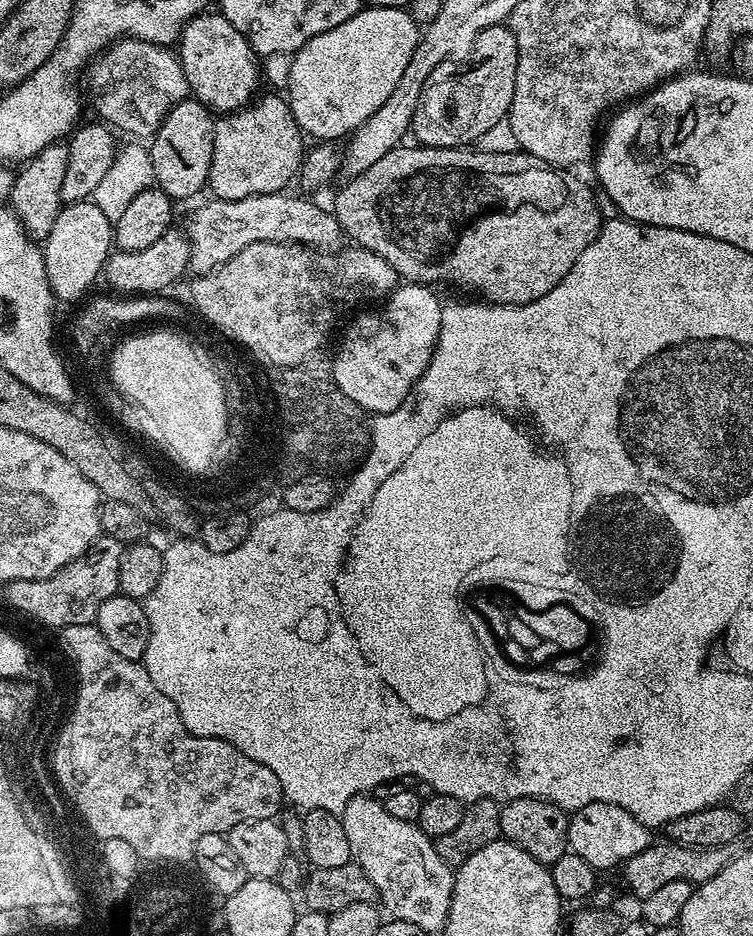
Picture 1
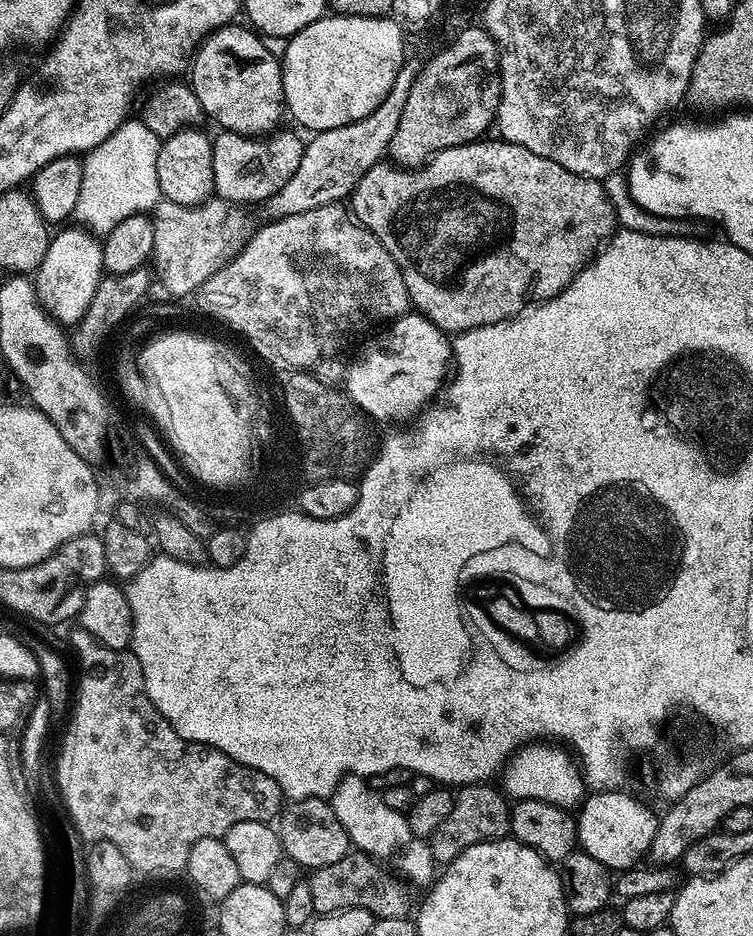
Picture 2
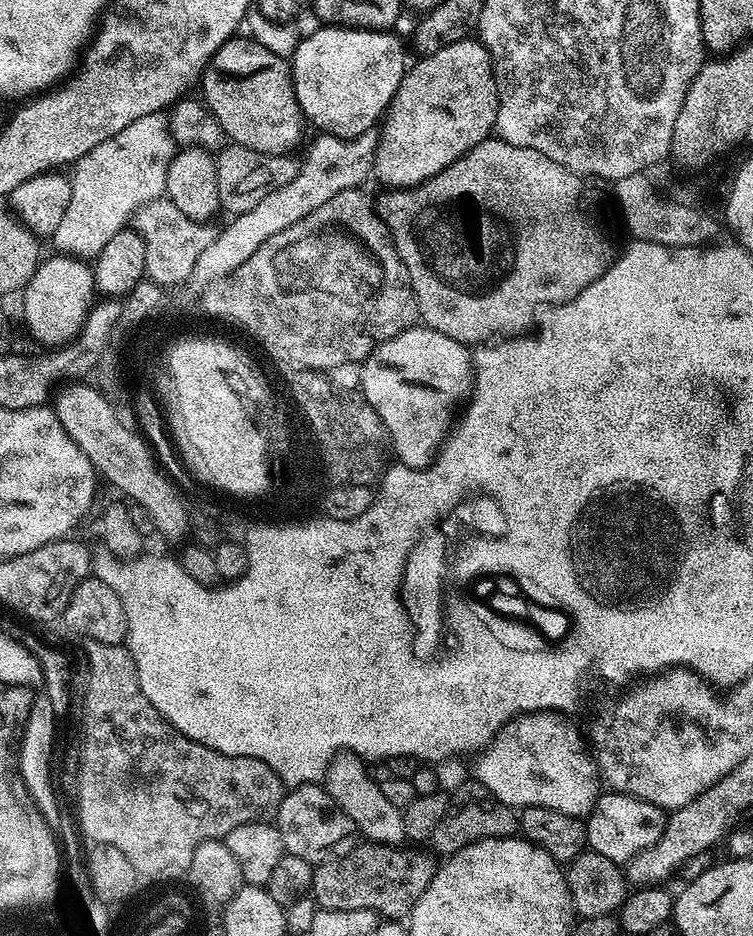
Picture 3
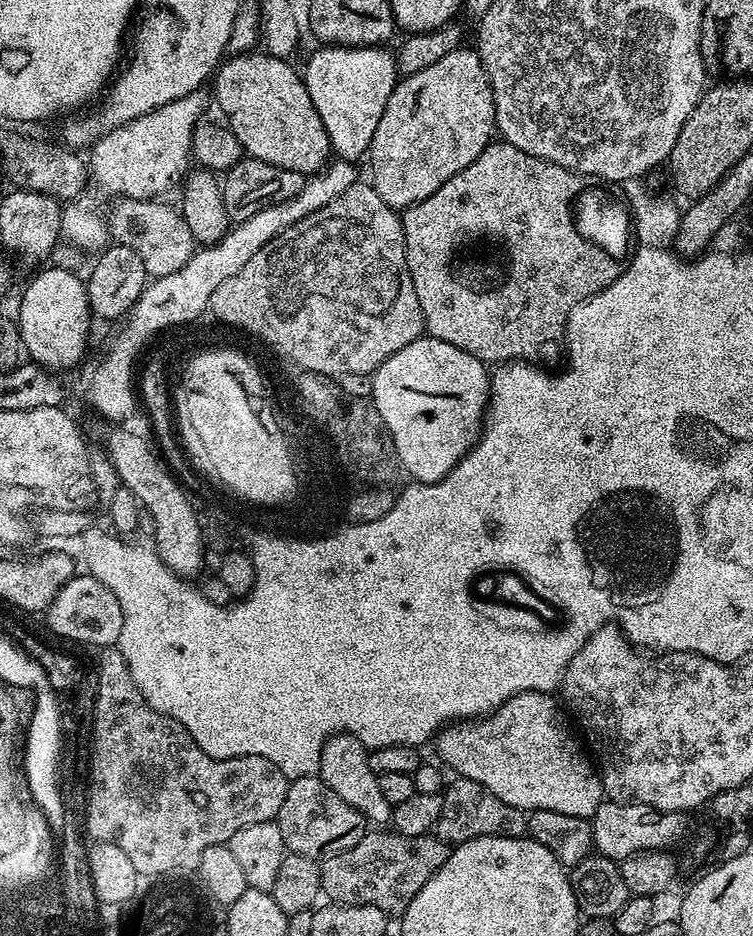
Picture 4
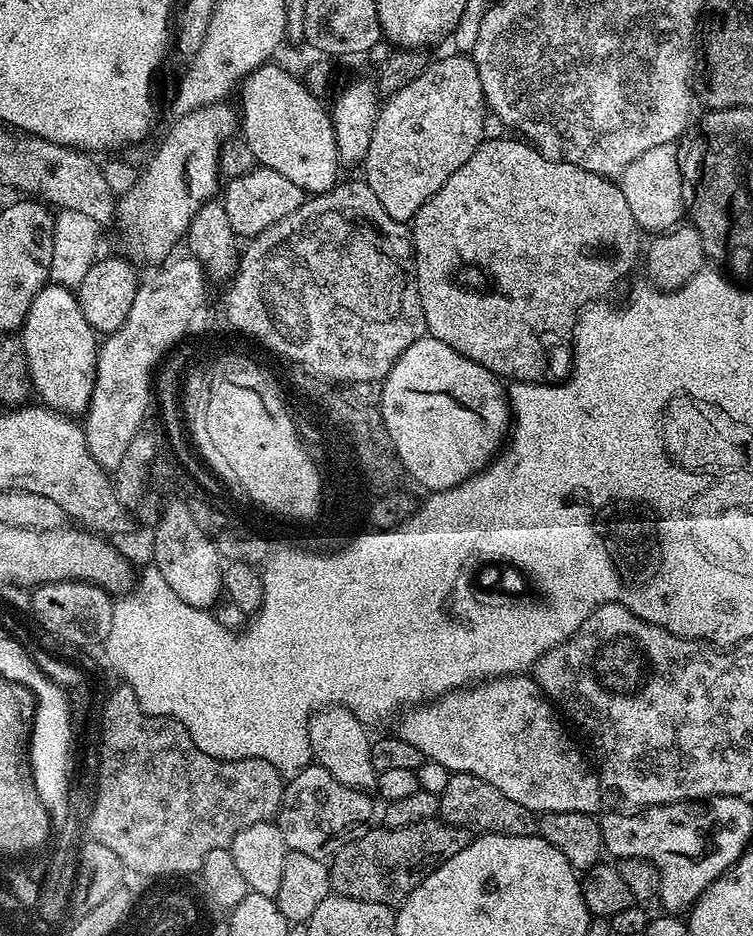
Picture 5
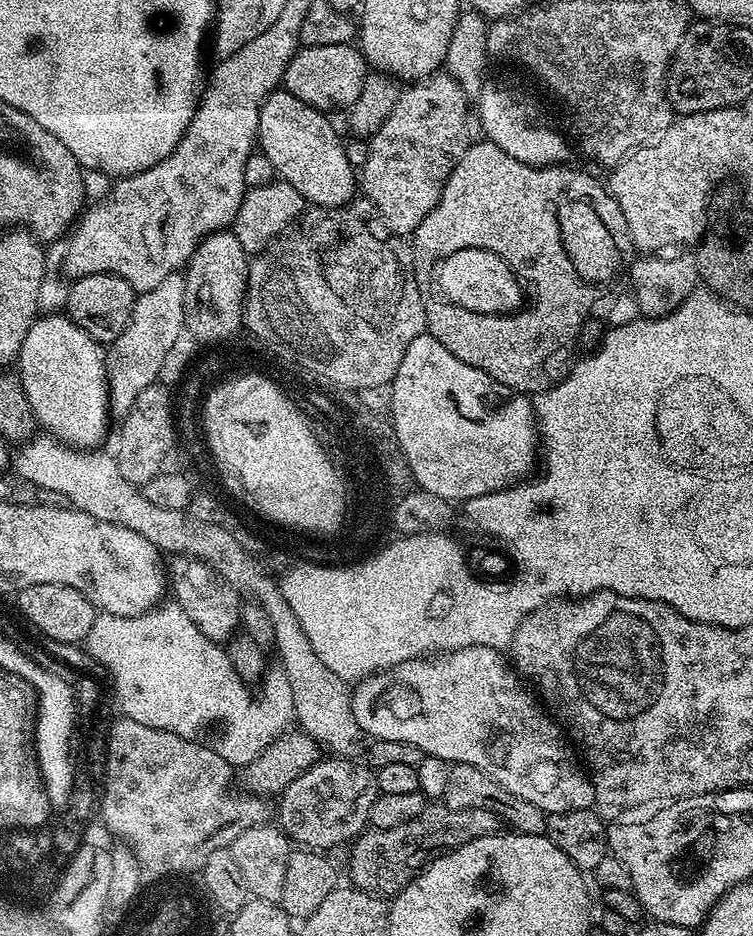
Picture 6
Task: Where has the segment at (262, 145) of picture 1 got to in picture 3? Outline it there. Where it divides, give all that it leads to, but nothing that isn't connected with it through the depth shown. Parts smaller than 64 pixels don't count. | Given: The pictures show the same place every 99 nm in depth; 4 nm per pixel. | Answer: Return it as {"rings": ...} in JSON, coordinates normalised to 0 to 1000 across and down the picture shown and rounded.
{"rings":[[[304,153],[286,163],[290,182],[290,212],[293,223],[303,229],[331,226],[343,220],[353,207],[364,207],[364,203],[375,203],[380,194],[396,190],[398,171],[388,165],[348,165],[343,160],[332,160],[320,154]]]}

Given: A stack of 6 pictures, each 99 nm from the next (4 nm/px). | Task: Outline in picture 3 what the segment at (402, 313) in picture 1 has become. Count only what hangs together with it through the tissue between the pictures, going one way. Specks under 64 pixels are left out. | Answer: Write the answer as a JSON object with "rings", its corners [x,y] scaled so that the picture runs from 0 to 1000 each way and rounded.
{"rings":[[[554,348],[507,365],[477,390],[477,418],[497,438],[503,438],[507,448],[515,449],[515,457],[526,460],[525,469],[533,483],[539,485],[537,495],[542,500],[566,500],[578,491],[602,456],[608,437],[627,418],[627,381],[628,377],[618,369],[603,365],[603,361],[592,361],[592,357],[582,357],[575,350]]]}

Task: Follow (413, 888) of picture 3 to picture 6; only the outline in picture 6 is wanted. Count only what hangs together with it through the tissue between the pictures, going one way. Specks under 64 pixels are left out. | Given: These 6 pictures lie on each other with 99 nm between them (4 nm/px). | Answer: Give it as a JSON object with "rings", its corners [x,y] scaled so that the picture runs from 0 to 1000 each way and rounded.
{"rings":[[[587,857],[570,858],[560,870],[555,870],[555,874],[534,878],[534,882],[523,882],[518,887],[494,885],[479,889],[466,903],[467,911],[462,915],[462,936],[467,939],[463,941],[493,957],[527,957],[547,941],[547,937],[562,932],[566,924],[580,915],[608,908],[635,895],[660,892],[665,885],[664,873],[651,865],[598,865]]]}

